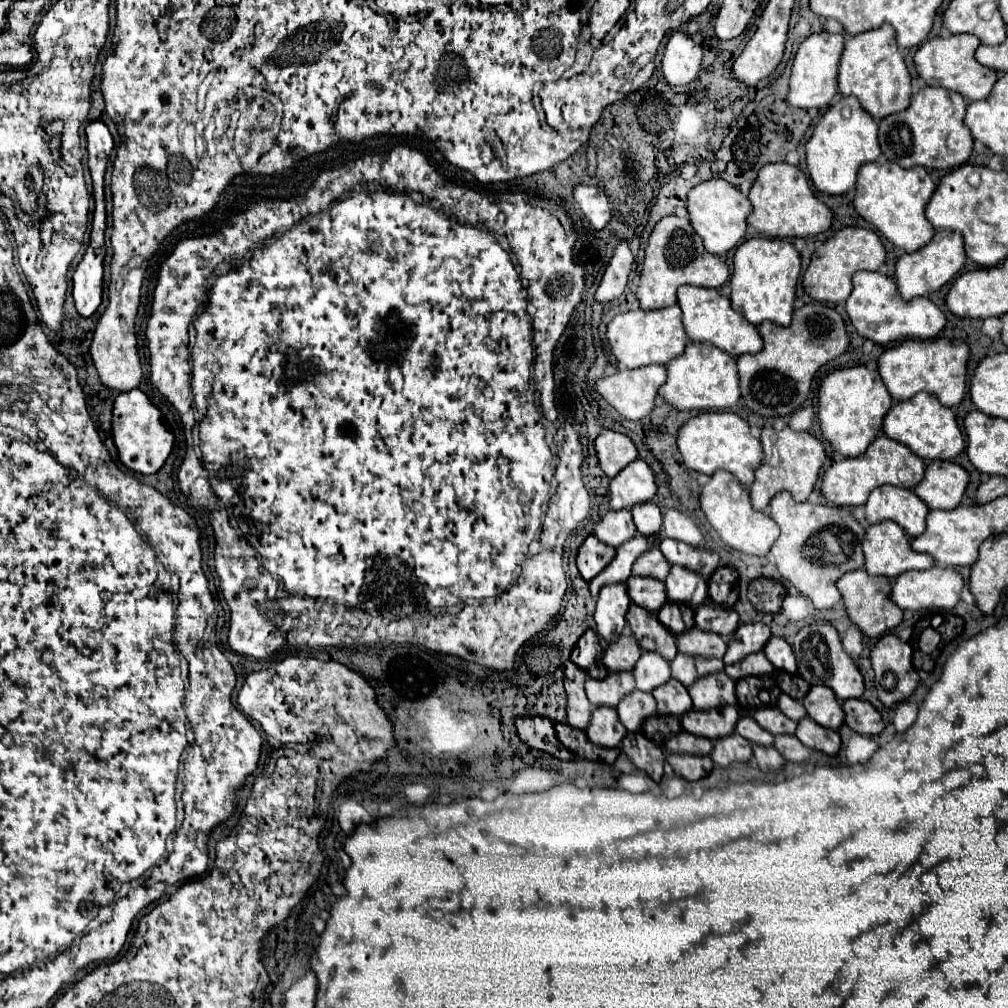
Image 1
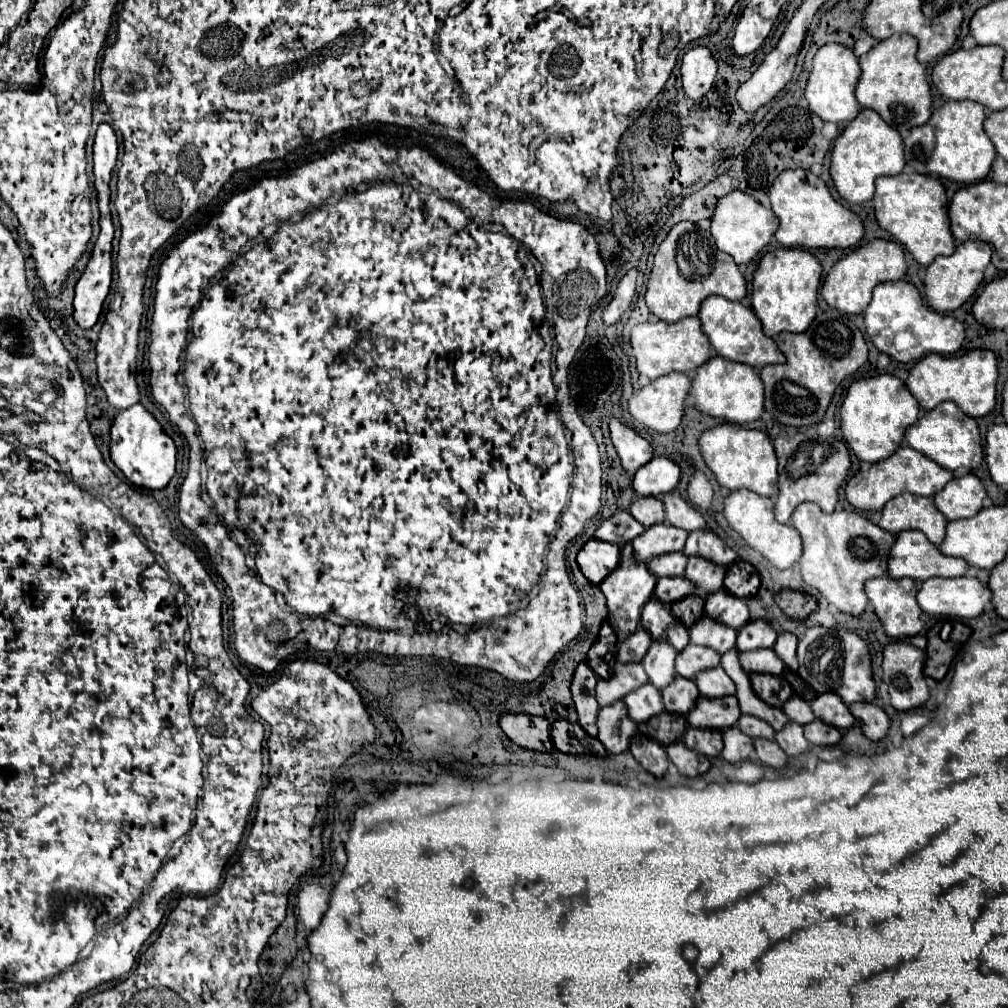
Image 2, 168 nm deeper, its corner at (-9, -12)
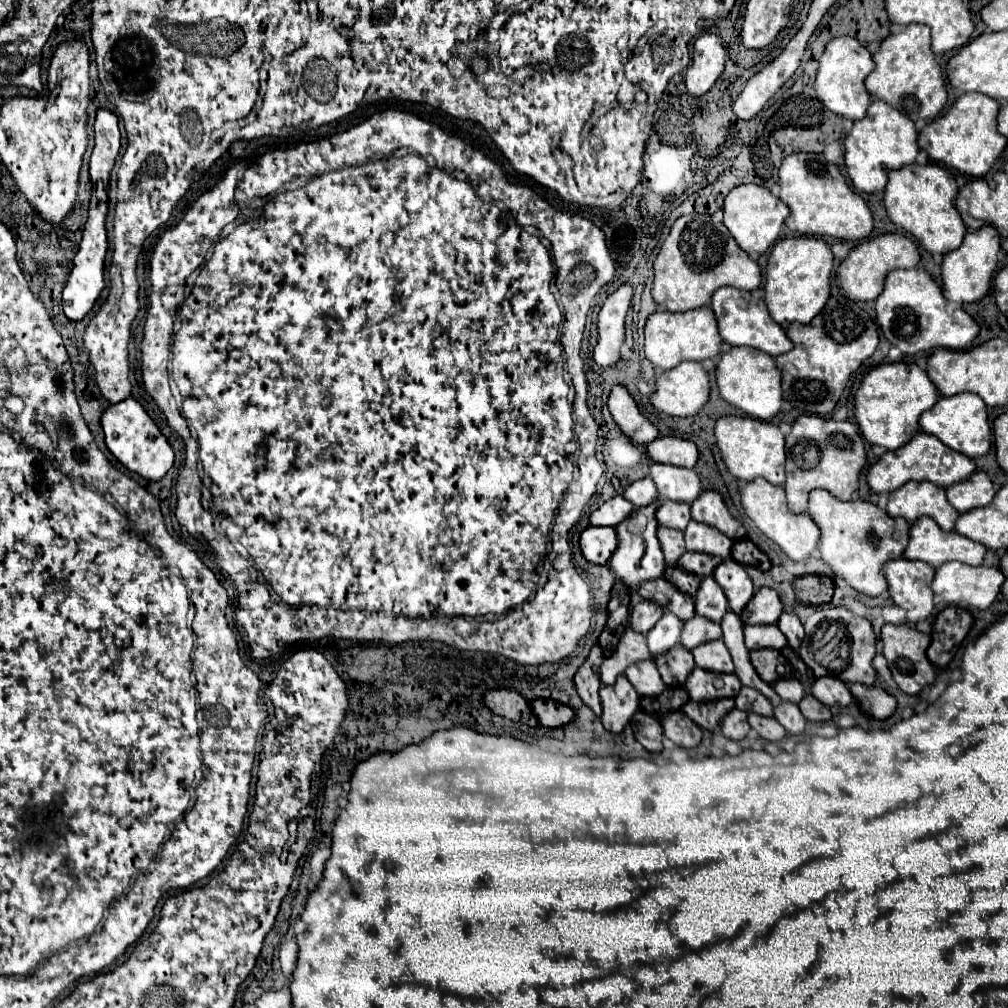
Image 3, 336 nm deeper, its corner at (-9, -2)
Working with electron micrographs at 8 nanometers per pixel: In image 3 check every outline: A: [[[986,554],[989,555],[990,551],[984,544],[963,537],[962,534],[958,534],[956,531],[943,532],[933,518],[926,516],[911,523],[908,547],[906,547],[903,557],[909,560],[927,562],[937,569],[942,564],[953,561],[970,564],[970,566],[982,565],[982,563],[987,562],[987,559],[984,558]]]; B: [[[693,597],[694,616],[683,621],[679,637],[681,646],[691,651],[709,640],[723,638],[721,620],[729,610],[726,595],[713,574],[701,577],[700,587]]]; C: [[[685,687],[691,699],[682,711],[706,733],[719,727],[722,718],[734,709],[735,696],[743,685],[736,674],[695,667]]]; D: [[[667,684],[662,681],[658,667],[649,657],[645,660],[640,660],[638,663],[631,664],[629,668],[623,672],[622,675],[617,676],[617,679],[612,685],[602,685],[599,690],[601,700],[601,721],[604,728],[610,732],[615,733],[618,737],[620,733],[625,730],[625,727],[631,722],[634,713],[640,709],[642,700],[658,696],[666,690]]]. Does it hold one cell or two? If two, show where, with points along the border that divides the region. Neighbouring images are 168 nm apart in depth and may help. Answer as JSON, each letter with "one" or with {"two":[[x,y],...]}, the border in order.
{"A":"one","B":{"two":[[694,613],[707,618],[720,623]]},"C":{"two":[[734,698],[720,697],[710,701],[694,701],[690,699]]},"D":{"two":[[623,672],[633,688],[643,698]]}}

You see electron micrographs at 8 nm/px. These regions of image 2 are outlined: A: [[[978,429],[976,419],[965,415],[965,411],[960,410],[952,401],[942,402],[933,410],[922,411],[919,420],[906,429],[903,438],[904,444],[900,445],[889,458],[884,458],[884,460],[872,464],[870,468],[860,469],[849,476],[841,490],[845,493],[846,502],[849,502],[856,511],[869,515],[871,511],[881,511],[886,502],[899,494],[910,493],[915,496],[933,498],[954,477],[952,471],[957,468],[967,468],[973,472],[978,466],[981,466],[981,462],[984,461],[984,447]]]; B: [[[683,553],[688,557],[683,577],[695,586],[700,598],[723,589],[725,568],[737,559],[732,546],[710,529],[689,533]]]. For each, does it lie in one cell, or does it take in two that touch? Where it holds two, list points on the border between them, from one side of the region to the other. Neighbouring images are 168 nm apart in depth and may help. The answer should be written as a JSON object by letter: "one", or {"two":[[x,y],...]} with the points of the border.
{"A":{"two":[[904,444],[923,453],[943,468],[951,471]]},"B":{"two":[[688,557],[690,555],[698,555],[724,568]]}}

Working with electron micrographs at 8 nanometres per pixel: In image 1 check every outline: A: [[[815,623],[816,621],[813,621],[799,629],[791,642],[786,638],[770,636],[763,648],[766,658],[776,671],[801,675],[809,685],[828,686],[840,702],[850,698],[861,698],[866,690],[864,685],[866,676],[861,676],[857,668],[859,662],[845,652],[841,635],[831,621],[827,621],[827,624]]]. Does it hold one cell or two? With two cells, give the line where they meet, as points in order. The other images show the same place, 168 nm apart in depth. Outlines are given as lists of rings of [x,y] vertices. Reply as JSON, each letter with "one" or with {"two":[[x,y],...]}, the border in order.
{"A":{"two":[[791,642],[795,658],[797,673]]}}

